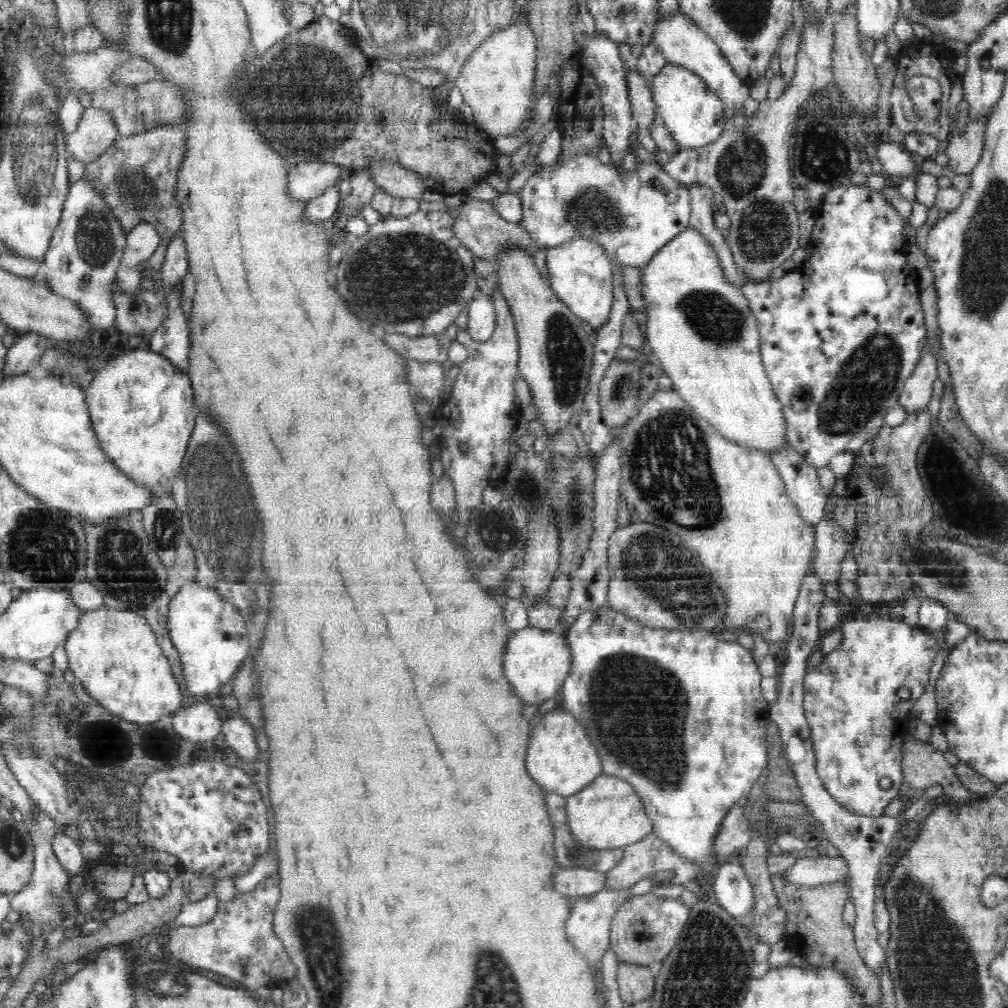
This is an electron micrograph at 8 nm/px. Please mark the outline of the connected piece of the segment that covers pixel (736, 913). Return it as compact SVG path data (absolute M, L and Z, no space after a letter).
M737 854L721 859L718 870L713 883L717 903L744 927L744 918L754 909L752 883L748 881Z

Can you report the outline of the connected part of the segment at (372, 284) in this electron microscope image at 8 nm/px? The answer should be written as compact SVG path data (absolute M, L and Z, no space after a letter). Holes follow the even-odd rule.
M446 211L418 212L406 218L384 216L367 232L370 240L358 239L360 246L351 246L354 252L360 250L360 258L344 258L335 268L336 292L352 304L352 310L360 320L380 326L386 334L405 334L408 338L416 336L432 336L445 332L446 328L464 312L473 301L473 293L477 290L475 273L475 255L466 248L455 232L455 218ZM378 236L390 236L390 240L376 240Z

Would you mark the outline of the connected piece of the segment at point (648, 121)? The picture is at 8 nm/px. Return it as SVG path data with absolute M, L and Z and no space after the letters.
M636 70L630 71L625 78L628 83L632 121L638 129L648 131L652 128L652 122L657 115L651 88L646 84L644 76Z

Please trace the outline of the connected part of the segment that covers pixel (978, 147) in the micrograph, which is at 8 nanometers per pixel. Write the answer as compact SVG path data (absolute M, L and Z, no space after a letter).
M987 119L970 122L963 132L957 129L948 138L943 148L948 156L948 167L956 175L970 175L984 153L984 132Z

